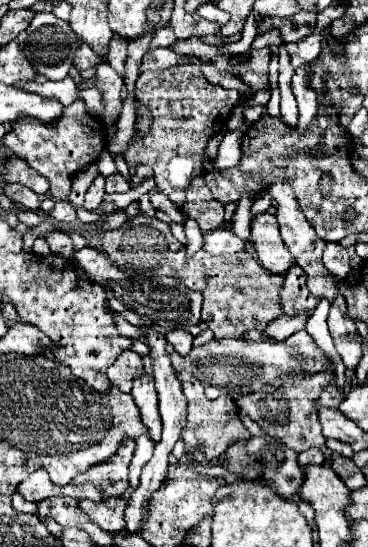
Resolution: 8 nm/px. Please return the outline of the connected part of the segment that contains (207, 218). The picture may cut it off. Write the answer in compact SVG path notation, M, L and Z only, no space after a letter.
M204 177L192 179L190 187L186 189L186 203L182 205L182 211L190 219L198 221L202 233L218 229L224 219L224 207L220 201L216 201L210 195L210 189L204 183Z

